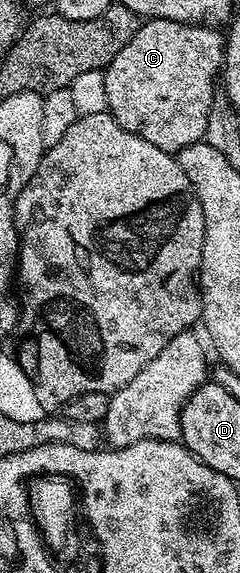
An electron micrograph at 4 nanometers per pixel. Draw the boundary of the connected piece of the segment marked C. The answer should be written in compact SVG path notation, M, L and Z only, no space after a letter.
M147 19L140 24L132 40L104 69L104 90L108 94L110 115L124 130L171 154L184 150L184 146L199 143L205 137L208 114L214 105L216 77L222 70L223 51L224 36L217 27Z

